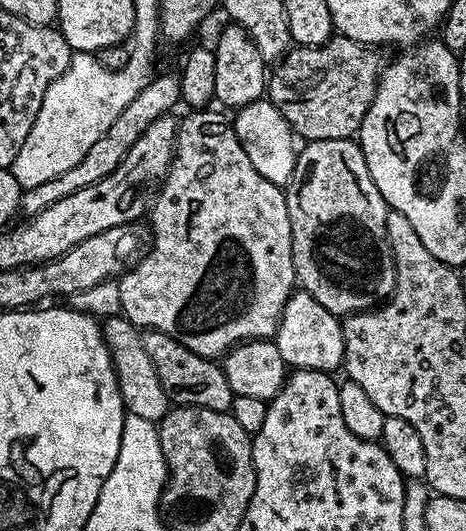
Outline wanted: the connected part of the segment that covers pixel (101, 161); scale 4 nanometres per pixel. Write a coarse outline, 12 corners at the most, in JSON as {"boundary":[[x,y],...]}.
{"boundary":[[156,73],[81,164],[22,191],[22,213],[114,174],[135,142],[180,102],[178,77]]}

